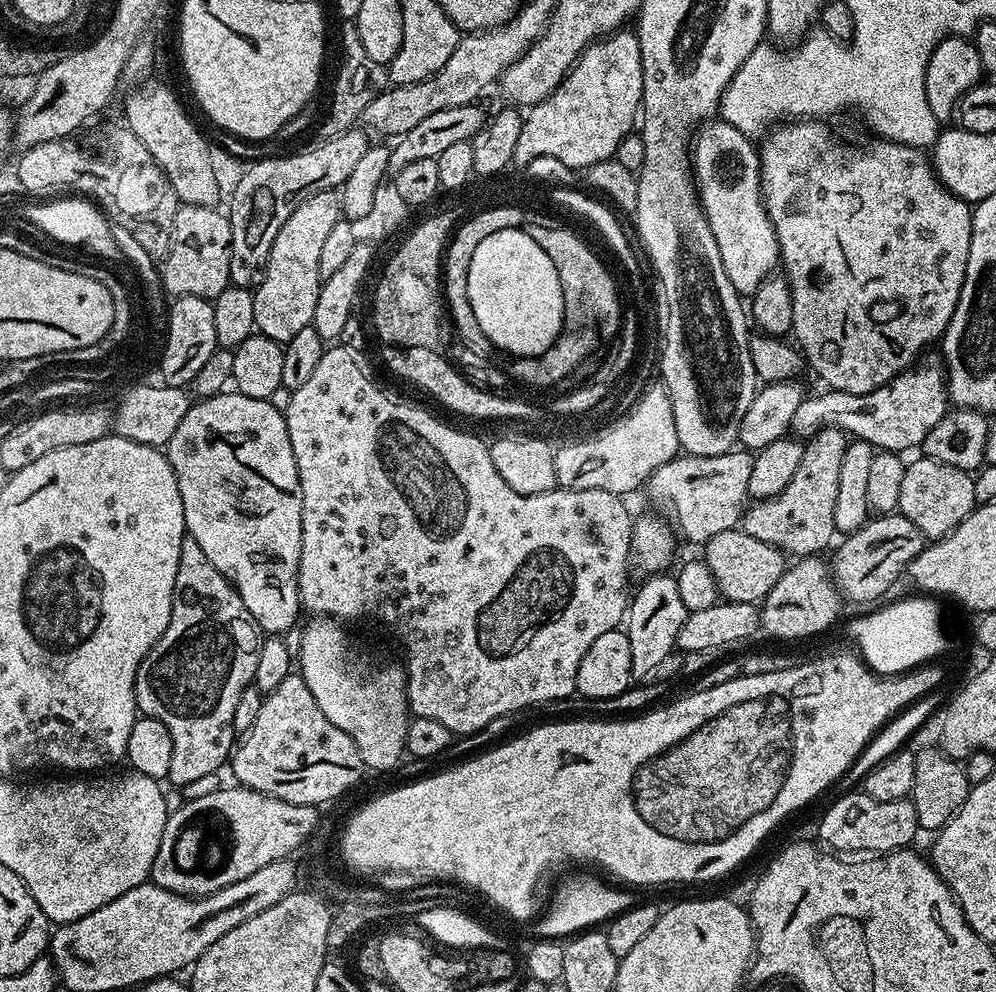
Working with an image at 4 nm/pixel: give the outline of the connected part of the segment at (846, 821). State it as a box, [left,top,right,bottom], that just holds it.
[820,790,920,854]

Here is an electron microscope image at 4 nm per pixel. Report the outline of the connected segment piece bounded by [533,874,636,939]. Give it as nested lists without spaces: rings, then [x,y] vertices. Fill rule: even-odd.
[[[578,874],[564,881],[556,890],[546,916],[541,915],[534,923],[534,936],[538,938],[568,938],[582,931],[607,923],[626,909],[635,905],[636,898],[629,889],[614,888],[590,875]],[[621,888],[621,889],[620,889]],[[600,923],[601,924],[598,924]]]

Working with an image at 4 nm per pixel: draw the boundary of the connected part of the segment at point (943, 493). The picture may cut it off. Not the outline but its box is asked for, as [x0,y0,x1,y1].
[898,458,977,542]

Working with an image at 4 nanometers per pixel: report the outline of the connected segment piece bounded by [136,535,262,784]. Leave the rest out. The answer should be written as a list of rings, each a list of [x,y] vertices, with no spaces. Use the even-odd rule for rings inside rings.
[[[185,535],[182,550],[178,554],[178,574],[174,578],[174,598],[172,599],[170,622],[166,626],[162,638],[158,638],[158,642],[146,654],[146,658],[142,658],[136,675],[137,709],[143,715],[158,718],[158,722],[162,722],[166,726],[166,730],[170,730],[170,738],[174,738],[174,758],[170,758],[170,774],[168,775],[168,780],[171,783],[196,784],[199,780],[214,775],[223,764],[225,767],[229,763],[234,751],[234,733],[232,730],[234,709],[238,707],[238,698],[242,698],[242,690],[249,688],[254,681],[254,670],[258,670],[258,650],[261,639],[262,633],[258,622],[254,622],[254,614],[250,614],[250,610],[246,610],[246,602],[242,602],[242,598],[236,593],[236,587],[221,574],[218,566],[214,566],[214,562],[210,562],[210,558],[206,558],[202,546],[198,546],[198,542],[194,542],[192,536]]]

